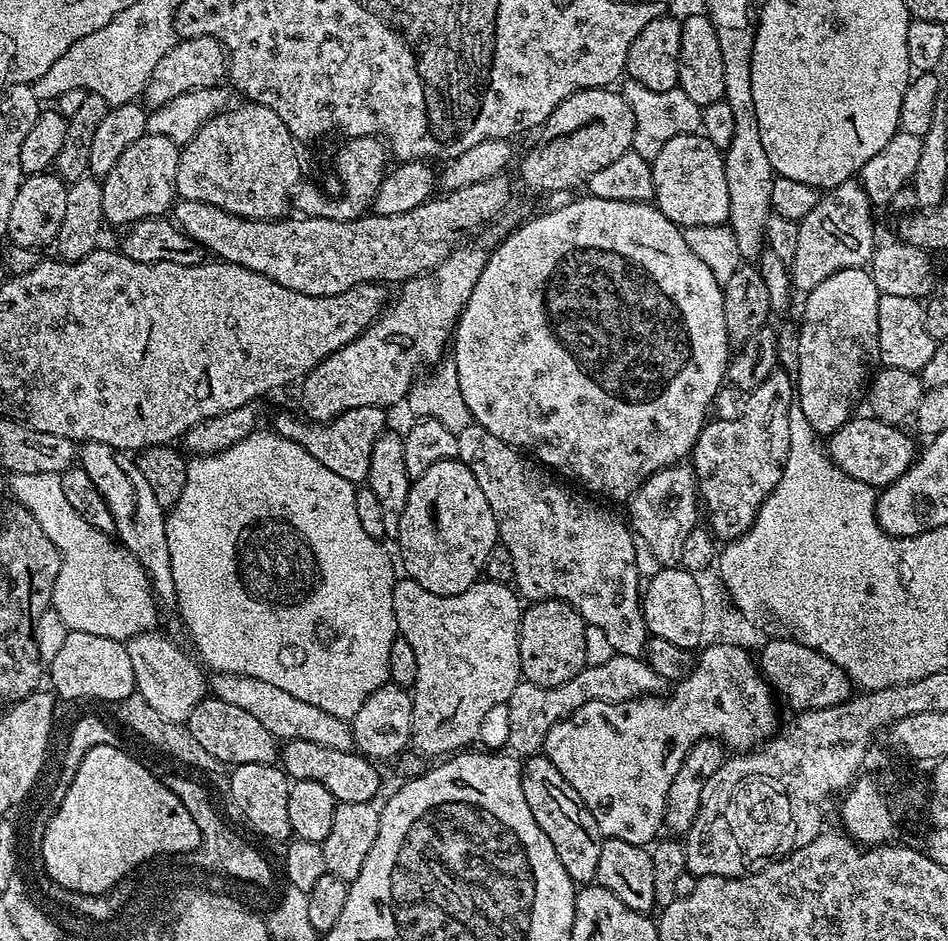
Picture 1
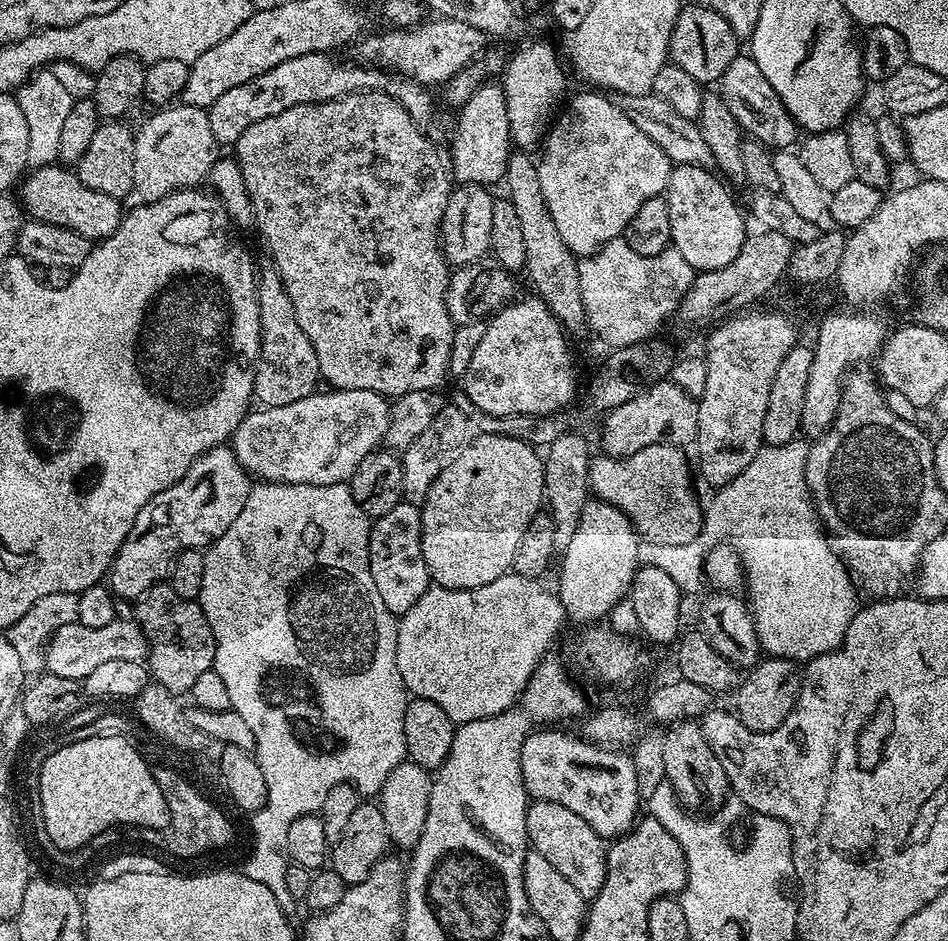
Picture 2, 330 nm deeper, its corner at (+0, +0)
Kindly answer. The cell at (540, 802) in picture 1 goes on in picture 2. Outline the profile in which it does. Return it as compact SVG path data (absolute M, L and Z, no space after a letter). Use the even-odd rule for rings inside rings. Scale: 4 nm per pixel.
M532 800L526 810L526 834L531 851L542 854L578 894L582 894L585 902L591 902L602 890L606 882L606 866L608 865L608 849L604 837L599 836L578 814L566 810L566 806L558 806L558 802L542 802Z

